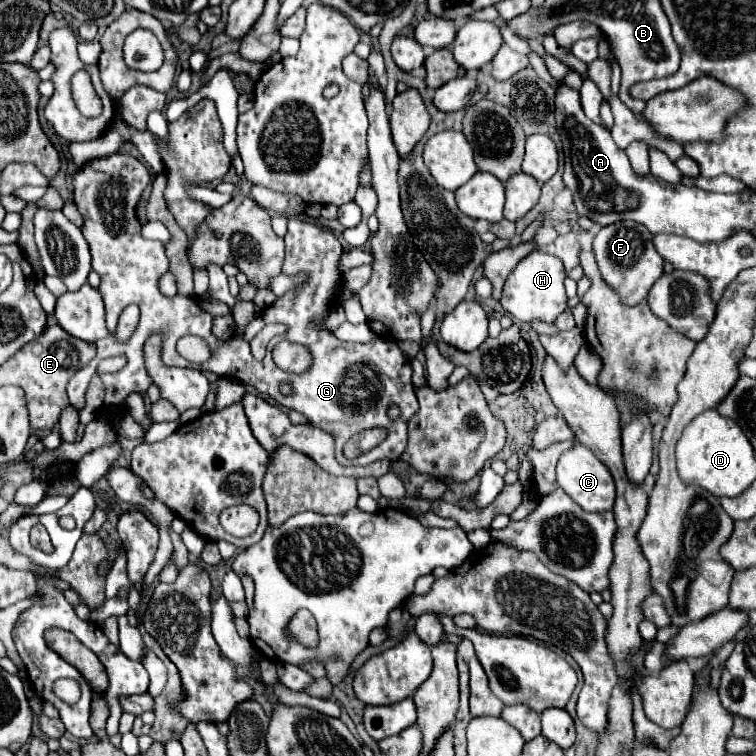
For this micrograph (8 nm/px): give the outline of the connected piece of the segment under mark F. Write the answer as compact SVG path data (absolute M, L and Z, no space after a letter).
M613 223L599 229L593 239L593 251L601 269L603 279L621 295L623 303L637 305L645 301L653 283L663 275L663 259L653 245L653 235L641 223Z

